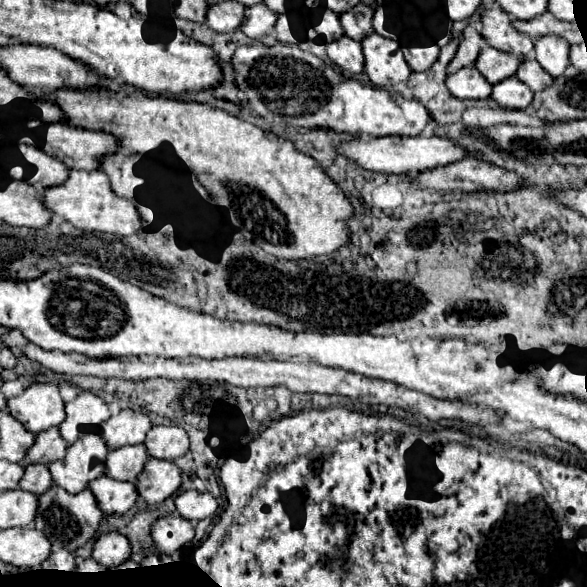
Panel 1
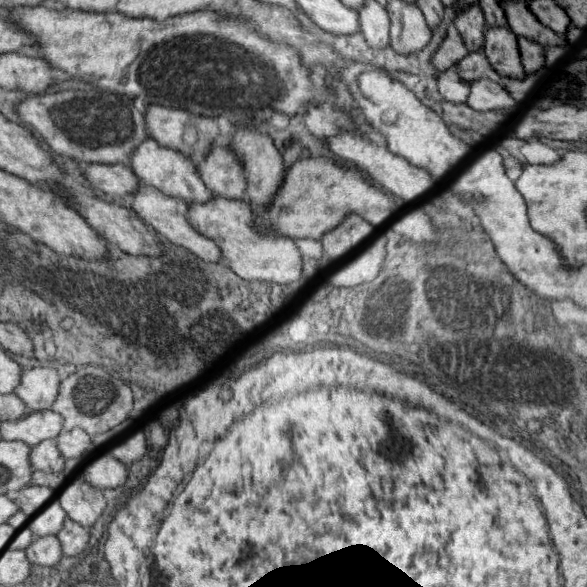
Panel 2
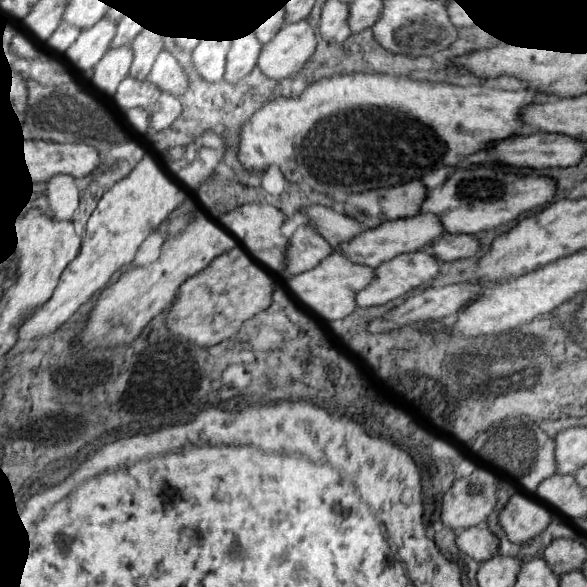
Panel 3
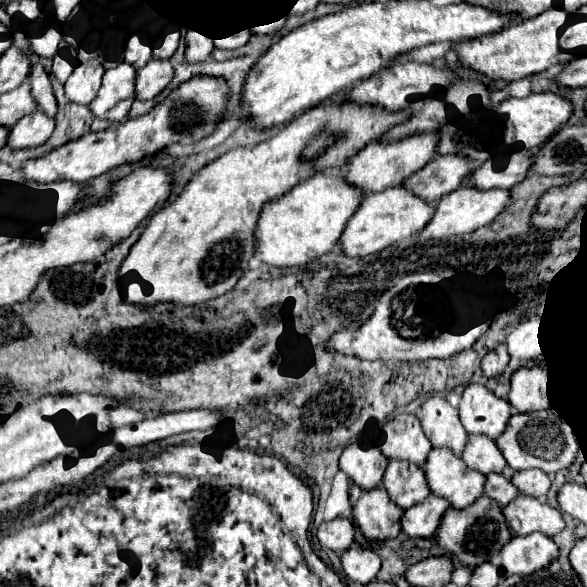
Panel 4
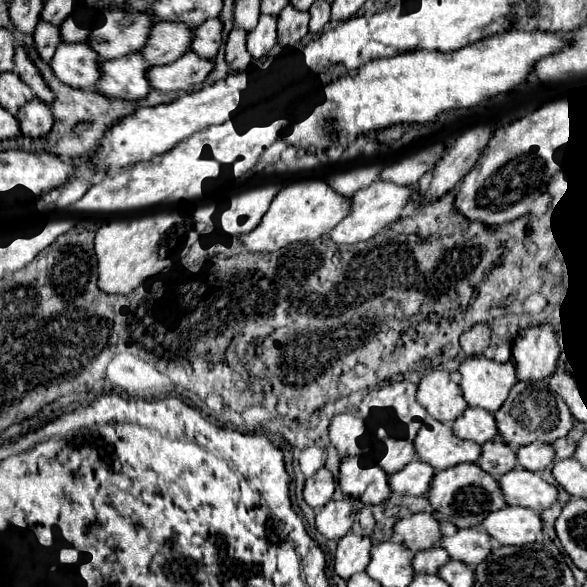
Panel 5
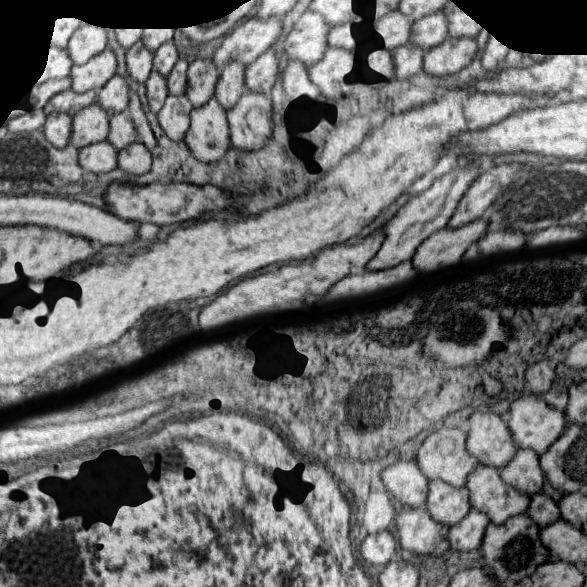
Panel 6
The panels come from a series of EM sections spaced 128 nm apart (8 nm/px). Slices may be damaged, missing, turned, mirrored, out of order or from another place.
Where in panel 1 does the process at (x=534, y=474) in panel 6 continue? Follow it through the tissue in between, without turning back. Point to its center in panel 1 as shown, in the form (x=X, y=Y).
(x=50, y=447)

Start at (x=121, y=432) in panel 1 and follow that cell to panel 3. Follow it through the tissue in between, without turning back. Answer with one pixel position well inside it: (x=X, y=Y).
(x=508, y=460)

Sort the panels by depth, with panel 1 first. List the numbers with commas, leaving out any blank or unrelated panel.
1, 4, 6, 5, 2, 3

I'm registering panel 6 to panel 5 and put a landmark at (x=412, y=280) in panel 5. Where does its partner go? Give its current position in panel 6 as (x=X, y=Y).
(x=486, y=316)

